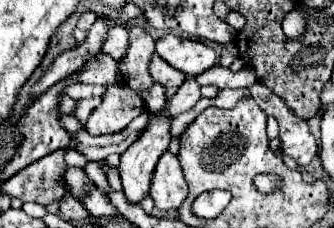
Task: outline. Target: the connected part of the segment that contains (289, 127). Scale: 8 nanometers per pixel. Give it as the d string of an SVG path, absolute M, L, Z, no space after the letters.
M254 84L254 88L250 88L252 98L258 102L258 106L268 114L274 116L280 124L280 142L284 152L296 160L298 166L308 166L316 154L318 154L318 146L316 146L316 138L310 132L310 126L306 120L298 118L282 100L280 96L276 96L274 92L270 92L270 88L266 88L264 84Z

